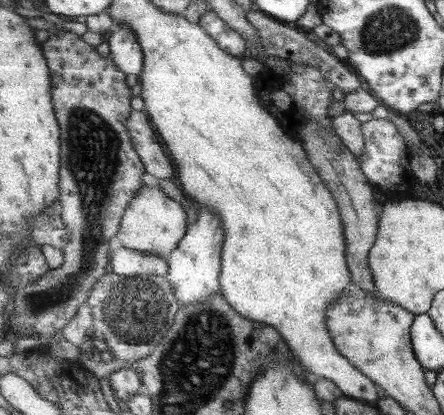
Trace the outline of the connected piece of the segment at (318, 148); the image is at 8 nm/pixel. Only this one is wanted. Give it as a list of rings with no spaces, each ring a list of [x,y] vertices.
[[[310,120],[299,133],[300,142],[303,143],[311,163],[315,165],[320,177],[324,178],[324,185],[335,194],[336,203],[340,205],[343,214],[344,235],[347,238],[347,263],[353,282],[362,290],[377,292],[375,279],[369,264],[369,255],[379,236],[380,210],[374,202],[374,190],[366,173],[360,168],[358,158],[343,143],[338,132],[333,127],[321,128]]]

